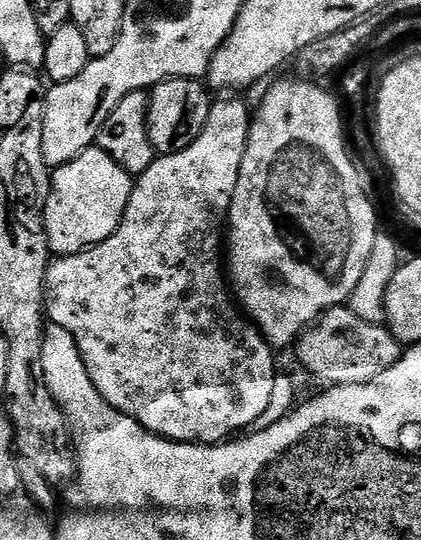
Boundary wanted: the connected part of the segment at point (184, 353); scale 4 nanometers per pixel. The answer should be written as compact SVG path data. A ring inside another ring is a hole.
M220 98L215 101L210 110L210 118L206 118L206 126L202 130L202 134L198 134L198 138L194 138L194 142L190 142L190 146L186 146L186 150L182 150L178 154L170 154L169 156L157 155L154 163L151 164L142 175L135 177L132 193L130 194L130 202L126 206L126 214L122 218L122 222L118 226L118 230L114 234L110 234L110 238L106 238L106 242L101 244L93 244L88 247L85 252L79 252L73 256L58 256L49 263L46 270L46 282L44 283L44 306L46 316L51 323L62 326L62 330L70 330L70 338L74 338L74 342L80 351L82 362L86 366L86 374L90 374L90 382L94 382L94 386L98 390L98 394L102 394L102 398L106 398L106 402L110 402L110 406L114 406L122 414L126 414L130 418L134 418L139 424L146 429L147 432L153 432L155 436L160 436L164 440L176 440L180 444L219 444L227 441L229 438L235 437L237 434L243 433L250 426L250 422L254 422L254 418L259 418L266 410L266 406L270 406L272 395L274 394L274 386L278 369L276 369L276 360L274 349L260 329L252 323L251 319L238 307L237 301L234 299L233 293L230 291L229 281L226 279L226 268L222 263L222 236L220 240L220 231L225 231L228 211L232 205L232 195L234 194L234 186L238 186L238 174L242 170L242 158L248 149L248 131L252 125L252 116L250 108L247 108L242 101L236 100L240 98Z

